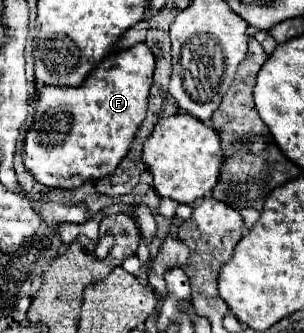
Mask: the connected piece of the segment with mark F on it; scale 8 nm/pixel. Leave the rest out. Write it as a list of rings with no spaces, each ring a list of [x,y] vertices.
[[[137,43],[129,49],[115,51],[107,55],[97,69],[83,81],[79,87],[57,87],[43,85],[37,97],[37,111],[33,117],[33,125],[25,137],[23,163],[27,171],[45,187],[63,187],[73,189],[85,181],[97,181],[105,175],[111,175],[117,165],[127,155],[133,137],[145,119],[147,113],[147,97],[153,83],[155,71],[155,55],[145,43]]]

